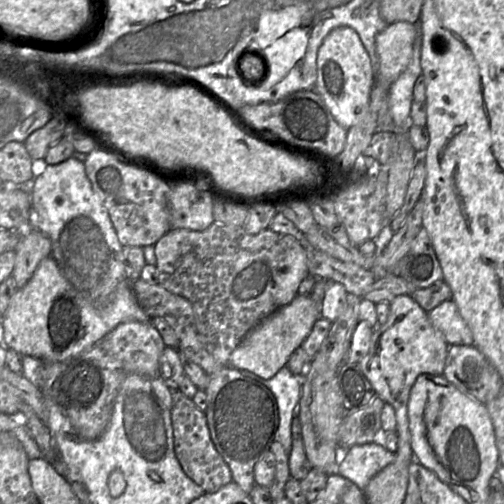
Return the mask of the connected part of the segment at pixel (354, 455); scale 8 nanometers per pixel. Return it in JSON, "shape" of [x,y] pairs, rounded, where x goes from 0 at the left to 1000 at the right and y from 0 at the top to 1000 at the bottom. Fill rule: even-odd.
{"shape":[[[756,867],[752,875],[716,883],[702,883],[690,893],[679,893],[671,885],[667,891],[667,907],[671,923],[669,940],[698,954],[720,976],[734,950],[784,913],[784,901],[768,893],[756,881]]]}

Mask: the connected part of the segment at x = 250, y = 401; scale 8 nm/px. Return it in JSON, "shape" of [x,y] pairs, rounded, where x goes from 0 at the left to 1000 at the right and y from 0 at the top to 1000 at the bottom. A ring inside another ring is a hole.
{"shape":[[[454,724],[413,744],[405,776],[411,784],[407,823],[419,873],[454,925],[460,956],[494,982],[506,962],[504,927],[548,875],[556,839],[550,796],[524,762]]]}

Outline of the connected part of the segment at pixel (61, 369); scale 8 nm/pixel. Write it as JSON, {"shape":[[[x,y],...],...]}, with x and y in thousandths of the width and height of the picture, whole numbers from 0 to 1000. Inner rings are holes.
{"shape":[[[300,639],[238,641],[183,688],[147,708],[127,716],[85,714],[75,770],[135,827],[147,859],[157,869],[185,875],[214,847],[246,750],[258,740],[296,750],[313,748],[315,710],[327,688],[319,665]]]}

